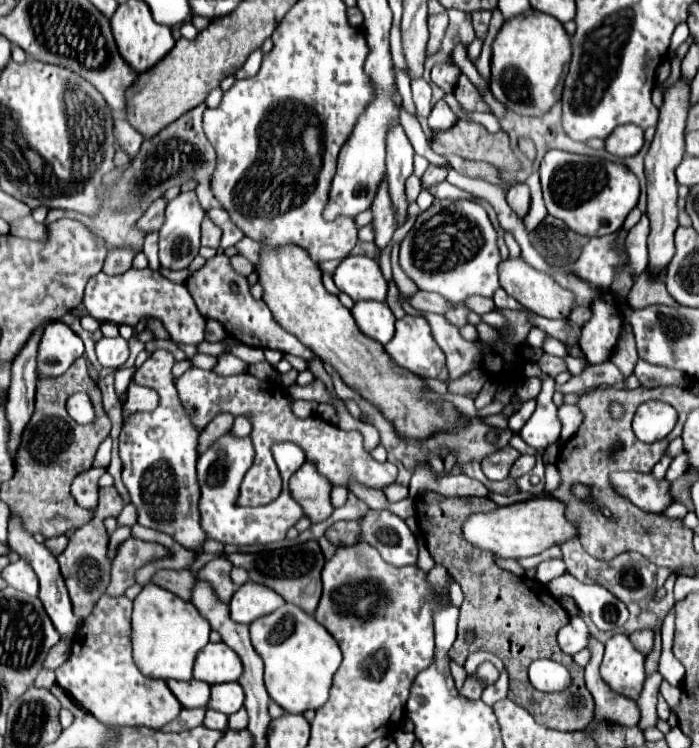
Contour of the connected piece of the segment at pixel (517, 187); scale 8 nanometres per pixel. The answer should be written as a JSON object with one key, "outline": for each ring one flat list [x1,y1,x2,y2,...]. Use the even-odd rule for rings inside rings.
{"outline":[[514,184,512,188,506,190,506,202,508,206,518,214,526,216,530,210,530,190,526,184]]}

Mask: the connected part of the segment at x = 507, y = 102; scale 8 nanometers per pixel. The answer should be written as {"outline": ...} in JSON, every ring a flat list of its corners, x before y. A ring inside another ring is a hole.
{"outline":[[530,8,524,16,516,16,516,20,504,20,492,44,490,90,498,102,516,114,544,116,560,98,560,88,556,88,556,84,570,64,570,56,570,36,562,24,552,16]]}

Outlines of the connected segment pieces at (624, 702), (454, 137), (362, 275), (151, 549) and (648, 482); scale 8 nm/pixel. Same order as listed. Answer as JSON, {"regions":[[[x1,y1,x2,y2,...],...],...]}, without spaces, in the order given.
{"regions":[[[594,636,588,638,588,650,592,654,588,666,586,666,586,688,590,690,592,698,594,698,594,720,612,720,612,724,624,724,624,726,636,726,640,712,636,702,624,698,624,696,616,696,616,692,612,692,604,680,598,674,603,655,604,644,598,642]],[[456,122,452,128,438,132,432,150,436,154,458,154,468,160,486,160,500,170,516,170,518,160,510,150,506,132,490,134,474,122]],[[348,256,334,270,334,282,340,292,346,292,354,302,376,300,384,302,388,282,384,280,376,260,368,256]],[[136,538,124,540,116,548,116,556,112,560,112,580,106,590,108,596,122,596,126,588,130,588,136,580,136,570,142,568,144,564,158,560,158,558,168,558,170,550,162,544,156,542,144,542]],[[612,472,610,484,620,496,644,512,664,512,674,502,674,496,670,494,670,482,666,478,656,480,652,472]]]}

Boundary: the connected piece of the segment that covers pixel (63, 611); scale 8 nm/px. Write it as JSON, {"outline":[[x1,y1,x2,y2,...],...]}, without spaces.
{"outline":[[10,516,8,520,8,546,20,554,20,558,24,558,36,572,38,580,40,580,40,600,52,620,52,624,56,626,56,630,60,634,74,634,80,626,80,620,74,616,72,612,72,606,70,606,70,598,68,598,68,592,66,592,66,586,64,586,64,578,60,574,60,568,58,568,58,562,56,562,56,556,44,546,44,544,38,544,30,532,26,532,24,528,24,522,20,516]]}

